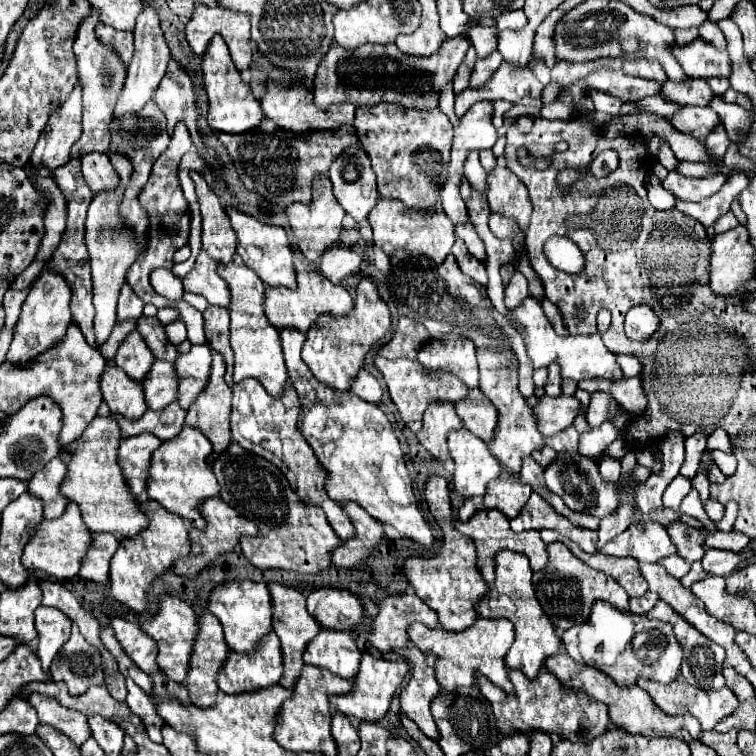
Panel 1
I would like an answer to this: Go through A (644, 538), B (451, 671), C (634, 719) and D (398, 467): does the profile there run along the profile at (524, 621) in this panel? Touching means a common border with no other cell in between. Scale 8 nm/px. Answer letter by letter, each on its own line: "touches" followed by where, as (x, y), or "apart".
A: apart
B: touches (513, 631)
C: touches (550, 656)
D: apart

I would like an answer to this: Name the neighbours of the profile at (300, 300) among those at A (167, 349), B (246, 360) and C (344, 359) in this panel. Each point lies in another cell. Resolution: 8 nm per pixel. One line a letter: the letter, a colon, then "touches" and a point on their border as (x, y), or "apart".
A: apart
B: touches (264, 313)
C: touches (332, 314)

